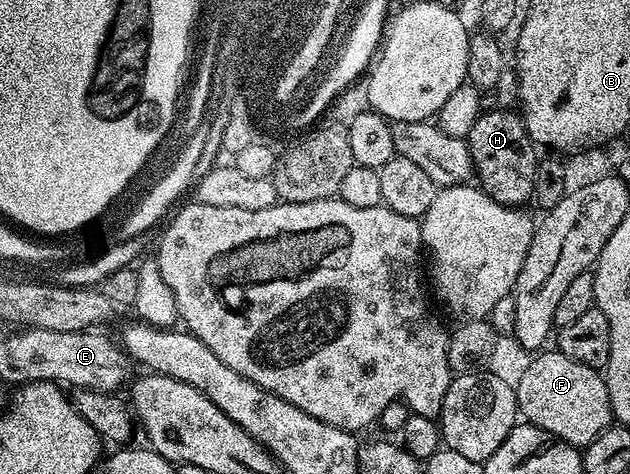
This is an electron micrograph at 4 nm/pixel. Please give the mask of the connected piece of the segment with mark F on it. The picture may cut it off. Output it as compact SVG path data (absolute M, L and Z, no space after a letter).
M542 350L536 353L516 390L518 413L528 423L567 442L572 448L584 450L614 423L604 375L596 368L575 362L575 358L567 358L562 352Z

